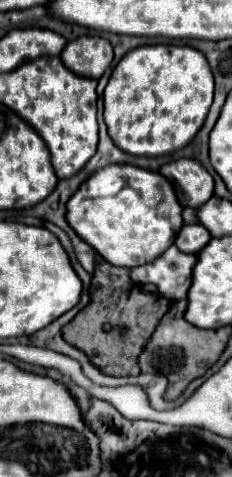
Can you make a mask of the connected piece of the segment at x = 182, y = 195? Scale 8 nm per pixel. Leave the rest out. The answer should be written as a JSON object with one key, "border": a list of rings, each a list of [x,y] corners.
{"border":[[[178,159],[160,167],[160,173],[176,187],[176,197],[184,207],[200,207],[214,195],[212,175],[196,159]]]}

